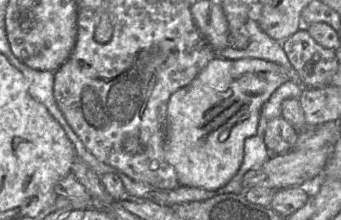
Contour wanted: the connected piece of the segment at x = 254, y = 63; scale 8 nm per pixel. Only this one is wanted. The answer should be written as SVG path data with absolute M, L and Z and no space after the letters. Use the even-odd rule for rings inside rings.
M216 53L189 84L171 94L167 104L164 153L180 184L207 190L225 186L241 166L245 139L257 132L263 104L288 80L291 80L291 72L277 63L256 58L229 60Z

